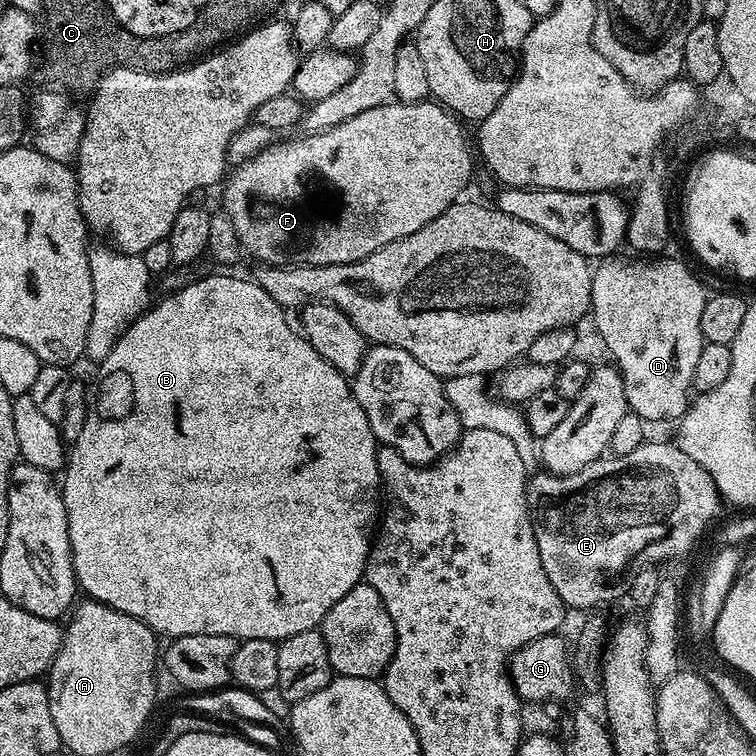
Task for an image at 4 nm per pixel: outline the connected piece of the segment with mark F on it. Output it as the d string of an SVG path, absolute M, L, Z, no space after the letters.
M431 99L426 100L410 100L407 102L389 102L382 106L374 106L374 110L362 110L362 114L354 114L354 118L350 118L346 122L342 122L338 126L328 128L325 132L314 132L311 134L300 134L297 140L284 140L281 144L272 144L269 148L261 150L257 156L252 156L249 160L244 160L236 169L231 169L230 175L227 177L224 188L224 206L222 206L222 212L229 216L230 222L234 222L234 230L238 234L240 239L241 249L245 253L248 252L256 259L256 262L260 264L292 264L293 262L298 264L356 264L362 258L366 258L370 254L374 254L374 250L378 250L382 246L386 246L390 242L394 242L398 238L406 238L410 234L414 234L414 230L422 230L422 226L426 226L426 222L434 222L434 218L438 218L438 214L442 214L448 207L454 203L457 203L461 199L460 196L464 192L464 187L468 184L468 179L472 176L472 156L474 160L474 152L468 149L468 140L464 137L461 121L457 119L453 113L449 112L443 104L439 102L433 102Z

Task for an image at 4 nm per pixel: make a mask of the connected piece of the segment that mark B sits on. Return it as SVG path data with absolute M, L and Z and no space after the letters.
M204 276L185 288L169 294L165 300L160 300L151 305L137 317L135 321L117 339L116 345L106 355L106 358L98 364L100 370L100 381L97 382L96 396L91 401L86 414L86 426L82 426L82 434L78 434L76 440L71 441L70 451L66 456L66 467L62 475L62 491L64 493L64 505L66 506L66 518L68 519L68 537L70 538L70 550L74 562L74 574L79 591L87 599L97 600L114 610L122 610L122 614L130 614L138 618L147 628L156 633L157 637L175 638L178 636L189 636L190 634L222 634L233 636L238 642L241 640L253 640L254 638L266 638L267 640L282 641L294 634L302 634L302 630L311 628L319 629L324 623L326 614L338 598L350 594L350 590L364 579L364 567L368 561L368 555L374 543L374 533L378 528L378 517L382 512L382 485L380 482L380 471L378 470L378 458L376 449L378 441L370 430L370 422L358 406L358 402L352 393L352 385L349 377L343 376L310 342L304 339L299 331L296 332L288 325L289 313L262 290L262 286L256 284L255 279L243 280L240 276Z

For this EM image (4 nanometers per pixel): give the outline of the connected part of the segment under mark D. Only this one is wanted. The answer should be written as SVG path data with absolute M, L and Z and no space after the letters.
M613 254L603 257L593 267L592 270L592 307L590 309L590 320L596 323L596 332L600 335L602 343L608 347L611 359L622 374L622 382L626 386L626 398L631 411L636 412L645 422L652 420L672 420L679 421L680 417L688 411L690 397L693 395L694 389L692 379L694 378L694 366L698 366L698 354L702 354L705 346L705 338L702 334L702 306L706 299L706 291L700 285L700 280L683 264L680 260L660 260L664 258L644 258L648 260L631 260L628 256L620 256L621 254Z

